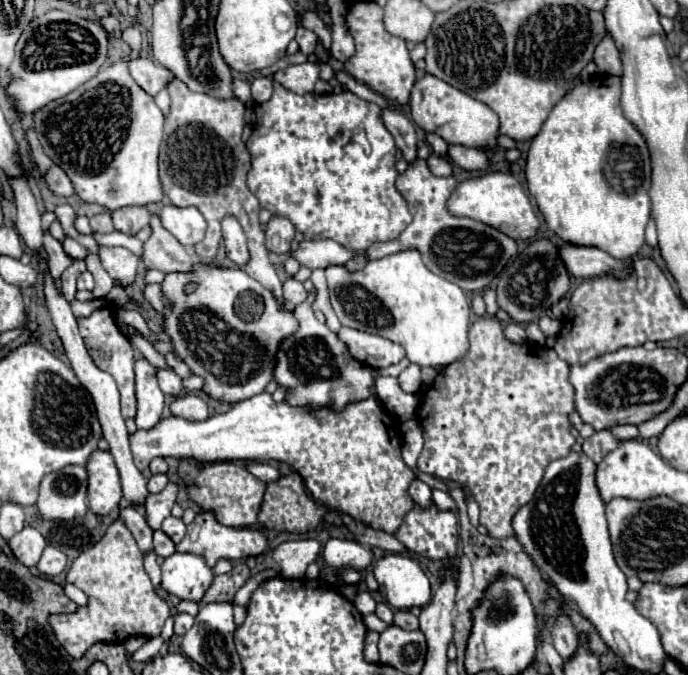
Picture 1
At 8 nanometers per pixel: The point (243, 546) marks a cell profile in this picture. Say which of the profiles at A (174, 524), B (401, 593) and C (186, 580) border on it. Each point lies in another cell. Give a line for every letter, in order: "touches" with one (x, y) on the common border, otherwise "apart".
A: touches (183, 536)
B: apart
C: touches (197, 553)

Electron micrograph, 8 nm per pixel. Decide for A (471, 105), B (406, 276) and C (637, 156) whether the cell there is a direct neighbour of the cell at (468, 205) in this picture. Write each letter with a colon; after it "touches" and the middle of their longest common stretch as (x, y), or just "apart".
A: apart
B: apart
C: touches (534, 204)

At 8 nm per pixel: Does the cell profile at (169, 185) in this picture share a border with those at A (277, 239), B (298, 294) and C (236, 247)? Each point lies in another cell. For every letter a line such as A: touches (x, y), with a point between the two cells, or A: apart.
A: touches (264, 241)
B: touches (283, 294)
C: touches (243, 231)

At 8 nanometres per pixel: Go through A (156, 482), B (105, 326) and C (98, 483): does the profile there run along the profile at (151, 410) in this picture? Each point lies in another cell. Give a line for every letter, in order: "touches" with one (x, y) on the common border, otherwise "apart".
A: apart
B: touches (134, 387)
C: apart

